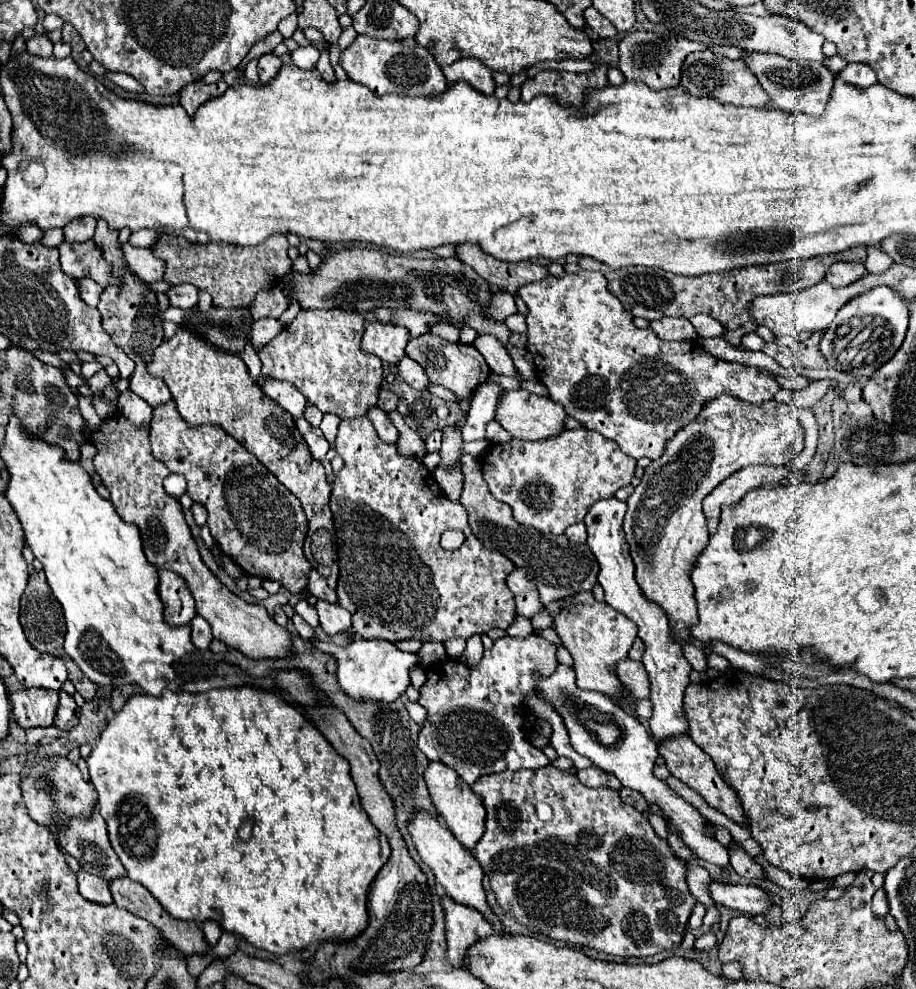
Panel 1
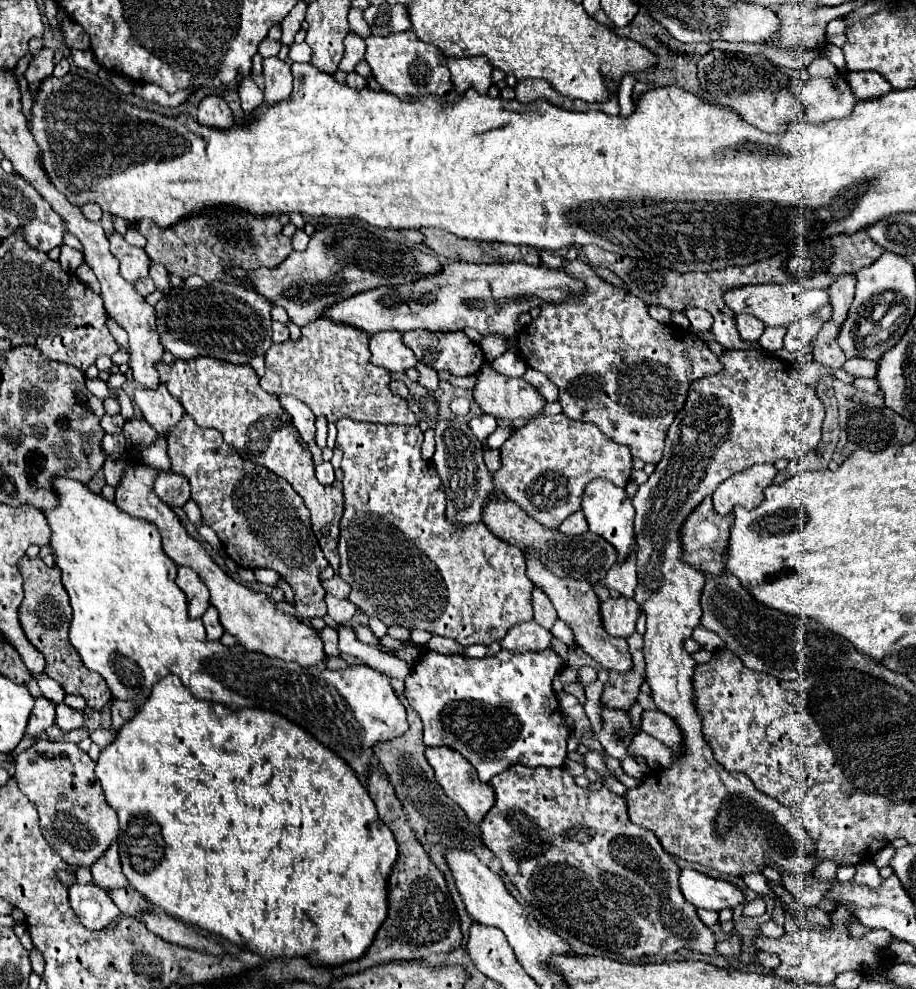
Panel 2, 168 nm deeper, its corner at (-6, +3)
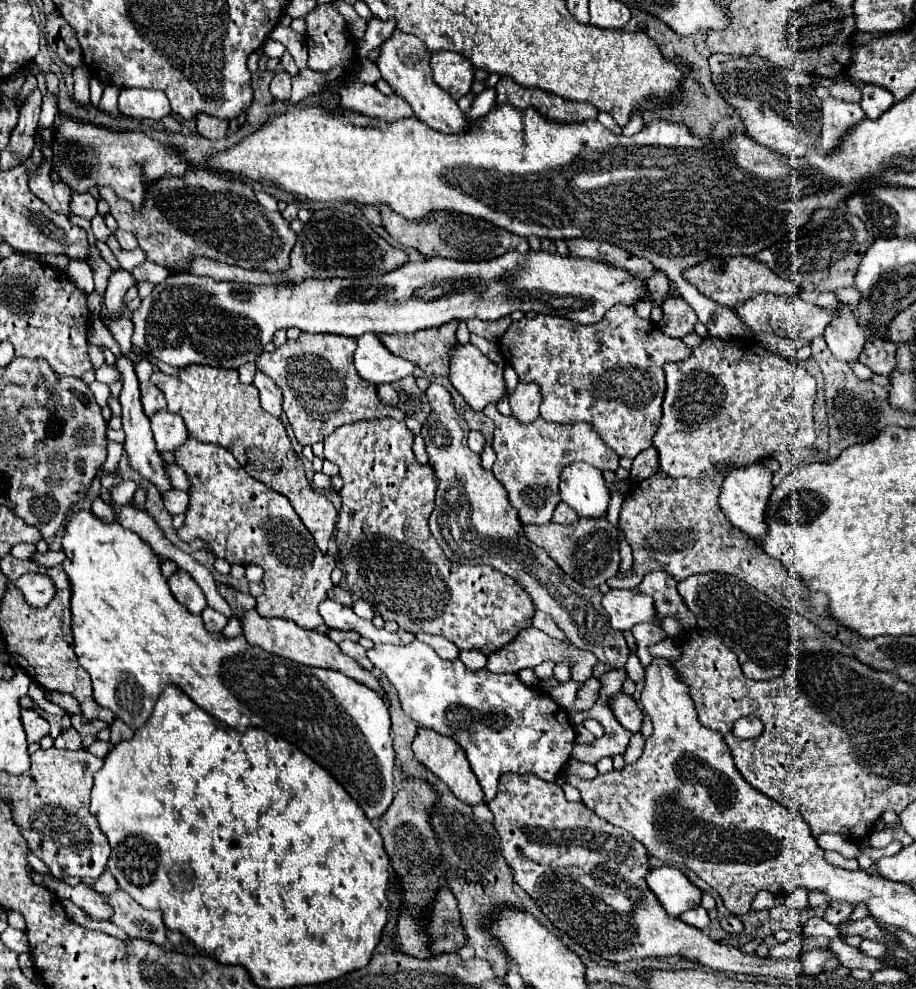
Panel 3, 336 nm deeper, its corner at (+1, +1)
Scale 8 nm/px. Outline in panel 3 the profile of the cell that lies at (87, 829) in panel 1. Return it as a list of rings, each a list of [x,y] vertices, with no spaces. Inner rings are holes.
[[[106,870],[104,874],[102,874],[102,878],[96,878],[96,880],[84,880],[94,892],[98,892],[98,894],[112,894],[116,888],[118,888],[118,884],[114,882],[114,876]]]

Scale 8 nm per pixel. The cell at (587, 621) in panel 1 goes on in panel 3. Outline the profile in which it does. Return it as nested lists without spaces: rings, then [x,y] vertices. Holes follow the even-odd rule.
[[[610,590],[602,598],[602,606],[610,614],[612,626],[620,632],[640,622],[652,622],[656,616],[652,596],[640,594],[638,590]]]

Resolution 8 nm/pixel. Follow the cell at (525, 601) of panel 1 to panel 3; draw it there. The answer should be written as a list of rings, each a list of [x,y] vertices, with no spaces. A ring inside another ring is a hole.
[[[536,612],[534,620],[532,620],[532,626],[546,632],[546,634],[550,634],[550,636],[554,636],[554,638],[562,638],[562,640],[566,638],[566,634],[558,628],[558,624],[546,612]]]

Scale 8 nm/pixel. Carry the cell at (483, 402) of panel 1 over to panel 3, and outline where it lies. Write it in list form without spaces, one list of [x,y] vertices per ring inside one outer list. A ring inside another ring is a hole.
[[[472,430],[470,432],[470,436],[468,436],[468,446],[470,446],[470,450],[472,452],[476,452],[476,454],[482,454],[484,452],[484,436],[480,434],[480,432],[476,432],[476,430]]]

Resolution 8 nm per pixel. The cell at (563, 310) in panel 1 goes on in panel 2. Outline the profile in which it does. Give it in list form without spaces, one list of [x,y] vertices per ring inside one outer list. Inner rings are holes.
[[[573,260],[567,262],[563,270],[575,280],[583,280],[585,292],[573,294],[559,304],[543,304],[539,316],[519,332],[521,356],[531,368],[543,372],[553,384],[557,384],[565,416],[571,420],[593,422],[605,436],[617,444],[629,446],[633,458],[657,464],[663,456],[665,432],[677,412],[683,410],[693,380],[719,374],[723,364],[709,350],[707,342],[693,336],[689,330],[655,322],[641,300],[599,278],[589,264]]]

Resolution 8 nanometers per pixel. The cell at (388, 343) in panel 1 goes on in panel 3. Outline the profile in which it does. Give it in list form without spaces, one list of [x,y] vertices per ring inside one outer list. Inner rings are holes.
[[[364,334],[358,338],[358,348],[354,354],[354,364],[358,374],[372,382],[374,386],[392,384],[400,378],[406,378],[416,368],[412,362],[398,358],[378,342],[376,334]]]

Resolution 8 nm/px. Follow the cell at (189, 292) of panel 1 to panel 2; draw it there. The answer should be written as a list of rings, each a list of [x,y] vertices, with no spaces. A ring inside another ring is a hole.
[[[153,262],[153,264],[151,264],[151,270],[149,270],[149,276],[153,278],[153,282],[155,282],[157,290],[161,290],[161,292],[167,292],[167,290],[171,290],[169,272],[167,272],[167,270],[165,270],[161,264]]]

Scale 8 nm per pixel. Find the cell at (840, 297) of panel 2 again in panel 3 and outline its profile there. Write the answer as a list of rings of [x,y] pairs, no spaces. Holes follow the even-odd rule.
[[[846,304],[840,308],[840,318],[834,318],[834,322],[826,328],[824,338],[832,356],[850,364],[858,362],[858,356],[866,344],[866,334]]]

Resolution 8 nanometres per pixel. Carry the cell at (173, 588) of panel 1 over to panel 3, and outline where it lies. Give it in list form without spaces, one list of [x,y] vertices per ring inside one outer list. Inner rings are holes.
[[[176,570],[168,578],[168,586],[170,586],[174,598],[180,604],[184,604],[192,614],[202,614],[202,610],[206,608],[206,596],[186,570]]]

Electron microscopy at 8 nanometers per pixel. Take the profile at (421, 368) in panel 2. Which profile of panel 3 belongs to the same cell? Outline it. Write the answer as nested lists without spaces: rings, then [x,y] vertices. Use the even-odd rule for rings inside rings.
[[[430,384],[426,396],[430,400],[430,414],[422,426],[422,438],[430,454],[430,466],[440,480],[436,506],[430,516],[430,530],[444,554],[452,562],[470,566],[486,564],[514,578],[532,596],[538,610],[554,616],[574,646],[590,650],[600,658],[600,662],[612,668],[624,668],[630,648],[624,634],[610,626],[610,618],[600,602],[602,592],[574,582],[540,546],[534,546],[526,538],[524,524],[518,520],[518,510],[510,504],[506,488],[494,478],[492,472],[482,470],[480,456],[466,446],[470,426],[456,412],[450,392],[442,384]],[[608,646],[620,650],[614,662],[610,662],[604,654],[604,648]]]

